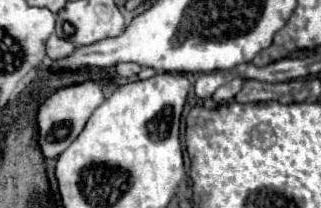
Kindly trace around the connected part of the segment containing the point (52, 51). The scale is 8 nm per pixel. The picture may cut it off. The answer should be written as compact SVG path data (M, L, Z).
M52 35L52 37L46 41L46 55L48 55L52 61L62 59L62 57L68 57L72 51L74 51L74 45L70 45L70 41L66 41L66 39L58 39L56 35Z

